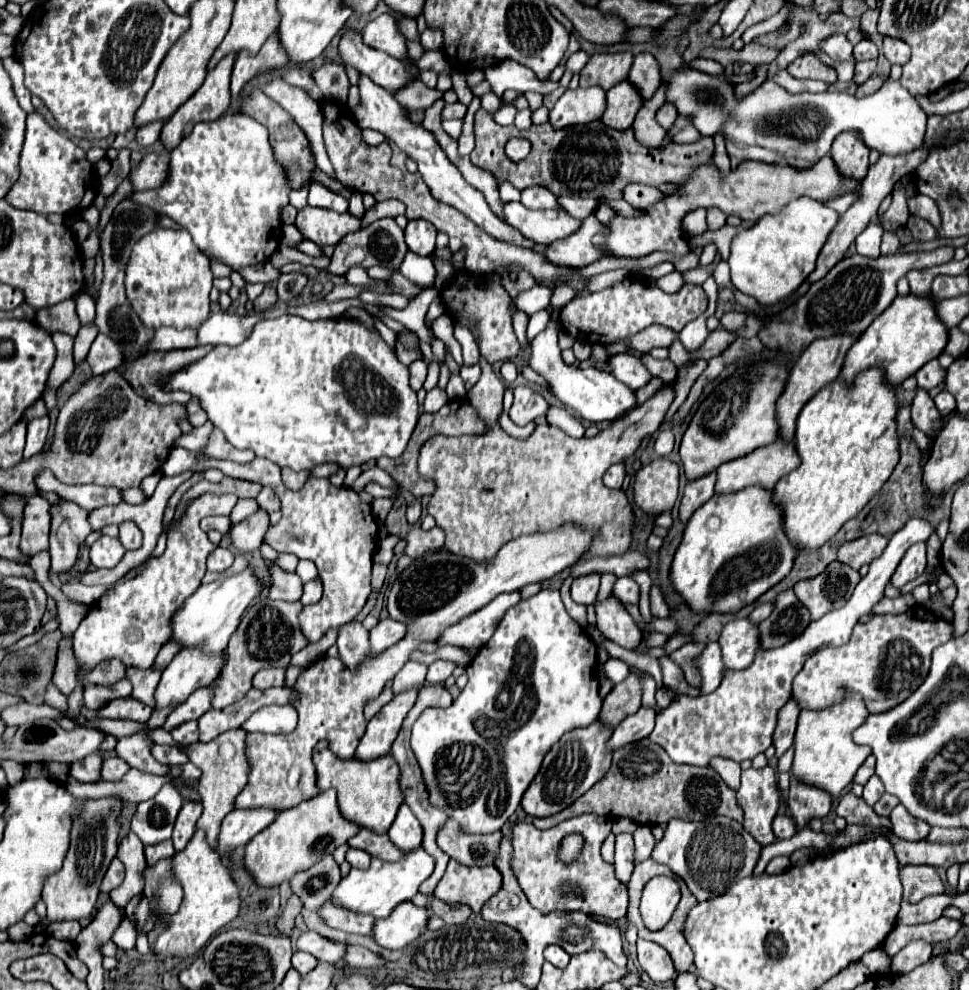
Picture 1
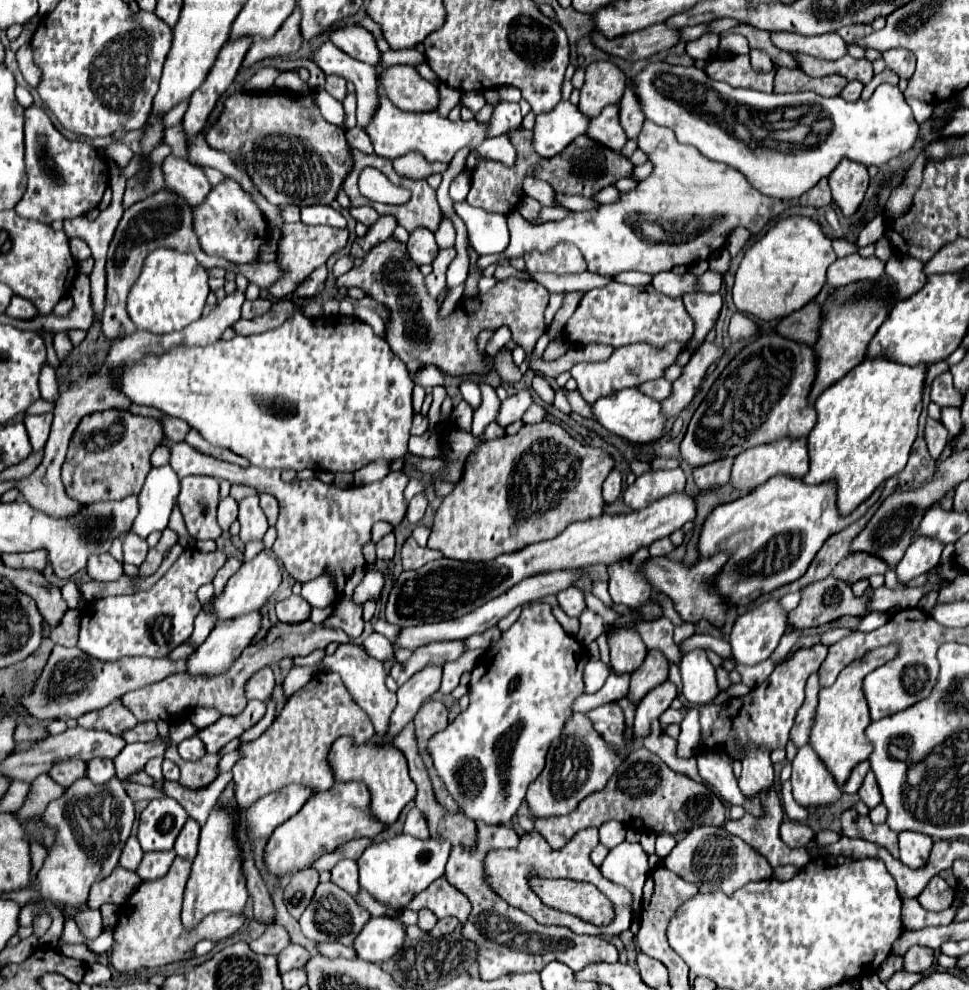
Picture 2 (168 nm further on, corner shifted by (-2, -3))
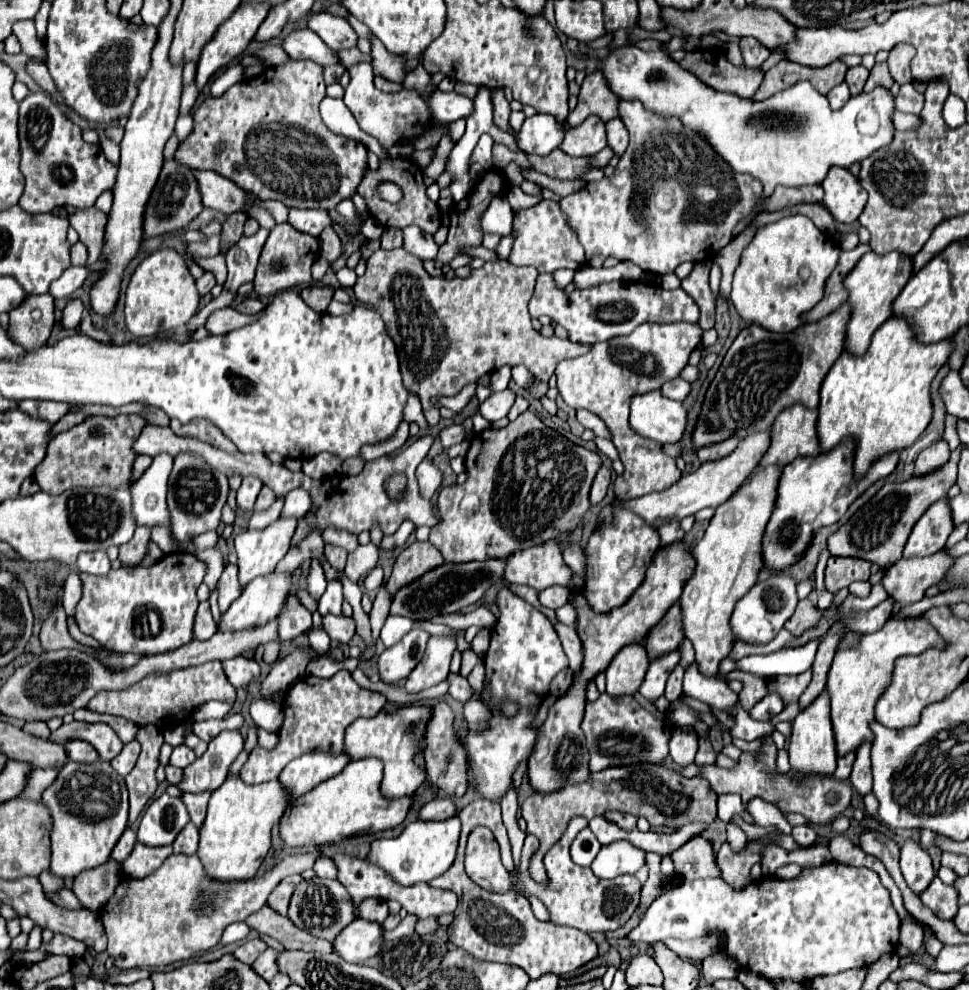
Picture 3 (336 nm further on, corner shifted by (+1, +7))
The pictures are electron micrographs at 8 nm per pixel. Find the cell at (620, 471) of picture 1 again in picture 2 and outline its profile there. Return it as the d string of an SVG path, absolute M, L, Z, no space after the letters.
M611 470L611 474L603 482L603 500L611 504L619 498L619 494L621 494L621 474L617 470Z

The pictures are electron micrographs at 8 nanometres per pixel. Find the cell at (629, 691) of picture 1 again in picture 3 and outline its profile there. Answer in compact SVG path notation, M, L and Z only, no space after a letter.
M676 602L666 612L666 616L648 632L648 636L646 636L648 658L656 660L664 654L674 652L678 648L678 644L682 642L682 638L684 638L684 632L682 632L682 624L680 624L680 606Z

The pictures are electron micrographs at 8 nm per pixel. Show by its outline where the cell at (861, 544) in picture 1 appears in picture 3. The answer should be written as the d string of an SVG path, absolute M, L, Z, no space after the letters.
M828 558L826 564L826 588L836 594L840 588L846 588L854 580L870 578L872 562L862 558Z

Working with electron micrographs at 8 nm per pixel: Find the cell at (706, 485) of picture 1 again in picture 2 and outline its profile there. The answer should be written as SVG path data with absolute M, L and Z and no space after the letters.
M721 458L719 462L711 462L693 470L693 478L699 490L719 488L729 482L729 470L733 466L733 458Z

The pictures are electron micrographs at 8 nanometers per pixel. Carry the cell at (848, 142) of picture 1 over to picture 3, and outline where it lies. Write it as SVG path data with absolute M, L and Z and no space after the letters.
M834 166L826 174L824 182L824 204L840 224L852 224L858 220L862 208L866 206L866 190L860 180L848 170Z

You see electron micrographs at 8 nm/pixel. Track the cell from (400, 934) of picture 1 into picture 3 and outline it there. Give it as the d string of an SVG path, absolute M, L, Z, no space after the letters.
M356 918L334 940L334 950L348 962L362 964L380 952L384 928L378 922Z

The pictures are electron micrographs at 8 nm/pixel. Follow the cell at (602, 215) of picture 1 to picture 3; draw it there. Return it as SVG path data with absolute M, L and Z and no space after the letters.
M513 234L501 238L496 252L501 260L506 260L511 252L512 244L514 242Z

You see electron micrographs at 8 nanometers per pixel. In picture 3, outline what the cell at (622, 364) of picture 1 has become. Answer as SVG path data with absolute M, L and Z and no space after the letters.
M674 378L674 380L668 380L662 384L660 392L666 396L666 398L672 398L672 400L684 400L686 394L690 392L690 384L682 378Z

